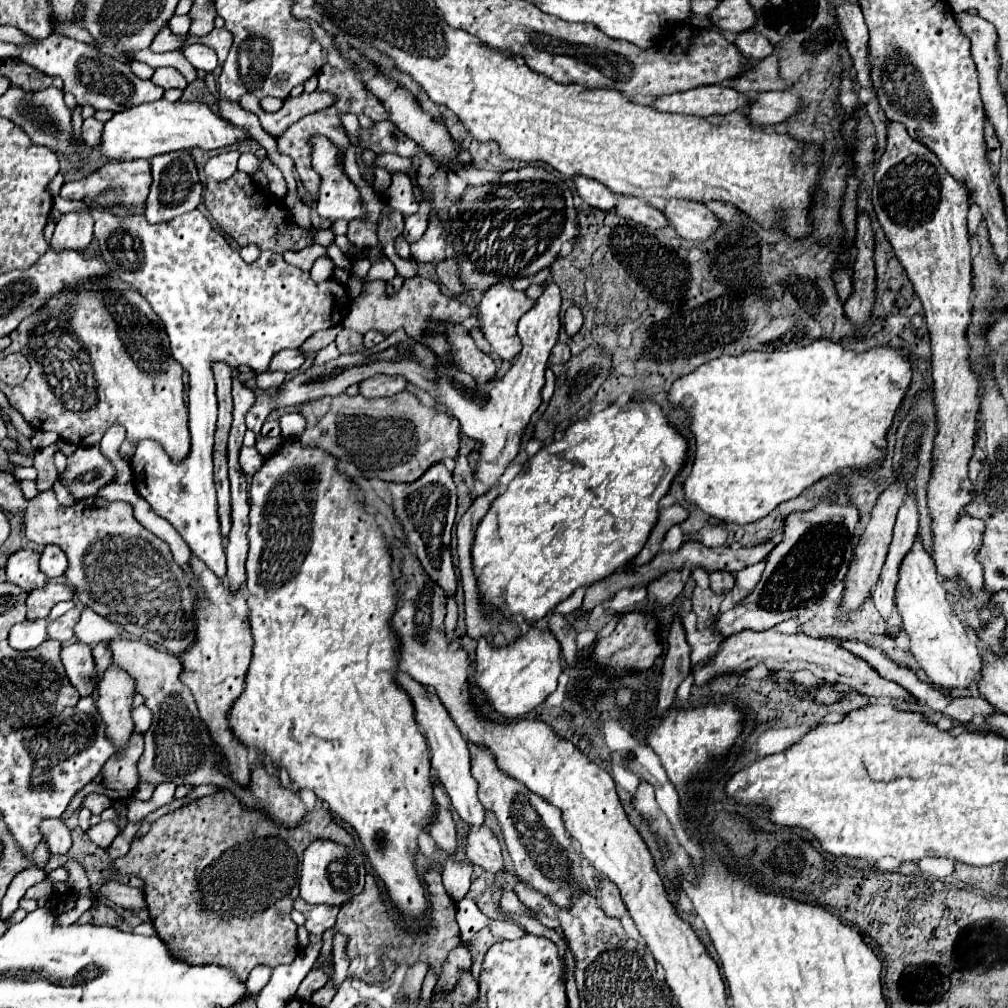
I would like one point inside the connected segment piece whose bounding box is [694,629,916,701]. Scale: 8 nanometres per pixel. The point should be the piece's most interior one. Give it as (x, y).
(827, 660)

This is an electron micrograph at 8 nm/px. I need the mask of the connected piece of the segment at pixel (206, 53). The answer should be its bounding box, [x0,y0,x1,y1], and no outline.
[182,43,218,73]

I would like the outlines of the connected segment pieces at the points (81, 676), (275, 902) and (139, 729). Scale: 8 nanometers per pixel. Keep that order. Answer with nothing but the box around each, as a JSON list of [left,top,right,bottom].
[[60,643,98,697],[114,791,352,979],[132,705,152,733]]

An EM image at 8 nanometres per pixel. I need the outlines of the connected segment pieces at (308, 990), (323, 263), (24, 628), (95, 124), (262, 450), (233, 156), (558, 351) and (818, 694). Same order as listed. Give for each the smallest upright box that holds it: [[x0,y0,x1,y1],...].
[[296,969,326,1001],[310,259,334,283],[8,619,48,651],[82,117,104,147],[256,437,282,457],[204,151,240,179],[550,343,570,365],[812,687,838,705]]

